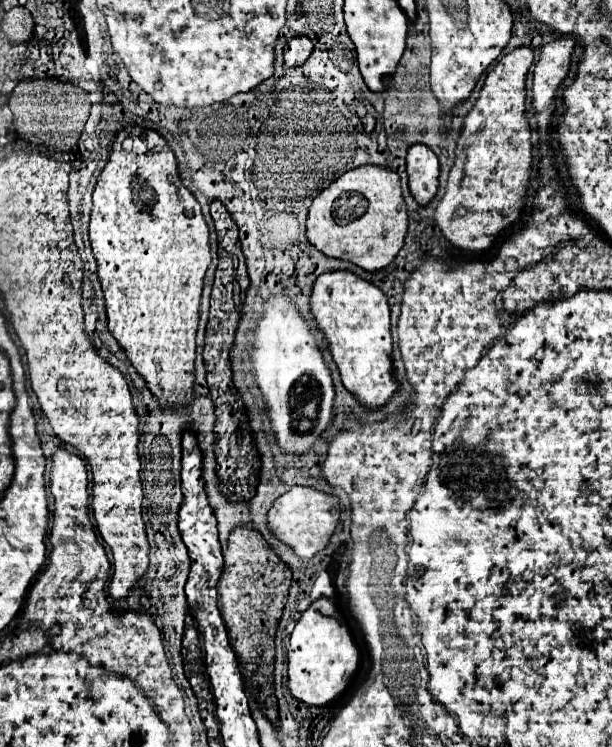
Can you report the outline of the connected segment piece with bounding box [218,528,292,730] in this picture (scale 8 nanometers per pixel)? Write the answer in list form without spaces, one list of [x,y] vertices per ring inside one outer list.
[[[250,528],[234,530],[228,548],[224,550],[224,570],[218,582],[218,608],[238,658],[244,690],[252,702],[258,702],[262,714],[274,722],[274,730],[280,728],[280,708],[274,694],[274,632],[288,598],[290,582],[290,568],[280,562],[258,532]]]

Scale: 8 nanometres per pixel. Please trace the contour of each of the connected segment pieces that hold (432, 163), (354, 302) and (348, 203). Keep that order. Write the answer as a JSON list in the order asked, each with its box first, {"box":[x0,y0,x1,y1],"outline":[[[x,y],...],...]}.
[{"box":[406,146,438,206],"outline":[[[412,146],[406,156],[410,194],[420,206],[428,206],[438,192],[438,158],[428,146]]]},{"box":[310,272,398,410],"outline":[[[326,272],[318,276],[318,280],[314,282],[310,306],[320,330],[330,342],[330,350],[332,350],[334,362],[338,364],[342,384],[346,386],[346,390],[352,392],[366,410],[376,410],[376,408],[386,406],[392,400],[392,396],[398,392],[398,380],[394,376],[394,366],[392,366],[390,308],[388,308],[388,300],[384,292],[376,288],[374,284],[358,278],[352,272]]]},{"box":[306,166,408,272],"outline":[[[360,166],[342,174],[322,190],[308,208],[306,238],[322,254],[348,260],[366,272],[386,268],[400,248],[408,228],[408,212],[394,170],[382,166]]]}]

